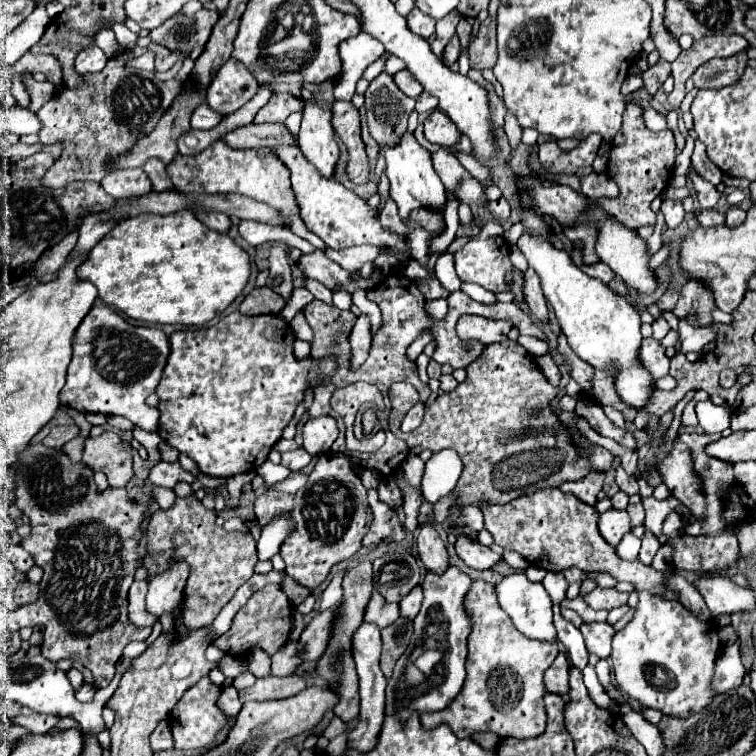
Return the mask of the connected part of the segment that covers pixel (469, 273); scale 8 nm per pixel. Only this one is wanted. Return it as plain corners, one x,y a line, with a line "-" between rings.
473,222
471,226
459,226
457,238
467,236
467,238
475,238
475,240
469,240
469,244
455,252
454,265
457,276
463,282
479,284
489,292
505,292
507,290
505,274
507,274
507,270
513,268
513,264
509,262
509,244
499,236
497,238
487,238
487,240
477,240
479,232
481,232
481,224
477,224
477,222

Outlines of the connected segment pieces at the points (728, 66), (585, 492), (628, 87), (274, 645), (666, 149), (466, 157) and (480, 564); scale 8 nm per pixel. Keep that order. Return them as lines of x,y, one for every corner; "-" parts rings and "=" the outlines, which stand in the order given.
741,51
735,58
717,58
703,64
695,74
693,82
697,88
723,88
741,78
748,61
747,51
=
591,472
587,478
577,480
577,482
565,482
565,484
561,484
559,488
561,488
563,492
575,494
575,496
577,496
579,500
583,500
585,504
595,506
597,494
601,492
601,486
603,486
603,478
605,478
603,472
=
629,74
629,76
625,78
625,82
623,82
623,88
621,88
621,94
623,94
623,96
627,96
627,94
631,94
631,92
639,90
639,88
643,88
643,80
641,80
641,76
635,76
635,74
=
269,584
249,598
249,602
237,612
231,630
215,638
213,646
217,646
221,652
233,658
247,656
255,646
263,648
267,654
275,654
289,638
289,632
293,628
291,616
293,616
293,604
289,602
287,594
281,590
281,586
=
627,104
625,114
623,114
623,124
613,138
609,164
607,164
611,180
619,186
619,196
617,198
591,198
589,204
599,206
607,216
613,216
617,222
621,222
627,228
635,230
645,224
655,226
657,216
653,210
649,210
649,204
667,188
673,176
673,164
675,164
673,132
671,130
665,130
665,132
647,130
641,118
641,106
=
457,152
457,160
467,168
467,172
473,176
473,178
477,178
477,180
487,180
487,178
491,178
491,172
489,172
489,168
485,168
485,166
481,166
471,154
465,154
465,152
=
459,536
455,542
455,550
459,554
459,558
475,570
489,570
495,564
503,562
503,556
495,554
491,548
479,544
477,540
469,540
467,536

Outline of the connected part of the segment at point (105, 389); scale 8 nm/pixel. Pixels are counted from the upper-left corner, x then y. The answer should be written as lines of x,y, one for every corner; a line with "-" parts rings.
93,306
83,318
73,336
73,360
67,370
67,384
61,390
61,404
79,412
99,412
105,416
125,416
135,426
147,432
155,432
159,424
159,410
147,406
147,396
155,392
161,382
163,368
169,356
169,336
159,328
141,328
125,322
109,306

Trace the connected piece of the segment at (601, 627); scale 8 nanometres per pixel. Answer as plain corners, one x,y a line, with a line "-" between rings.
607,622
603,624
581,624
579,626
589,654
597,654
599,658
607,658
611,654
611,640
613,640
613,626

